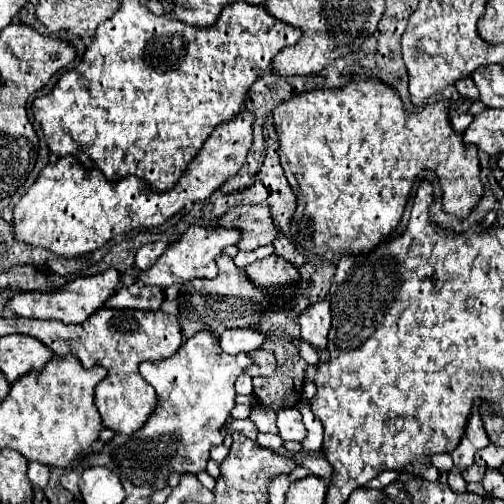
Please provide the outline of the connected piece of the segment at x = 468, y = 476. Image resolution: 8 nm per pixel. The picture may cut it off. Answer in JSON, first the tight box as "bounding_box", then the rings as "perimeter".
{"bounding_box":[463,464,485,482],"perimeter":[[[473,464],[473,466],[469,466],[469,468],[463,470],[465,482],[481,482],[483,480],[483,474],[485,474],[485,468],[483,466],[477,466],[477,464]]]}

